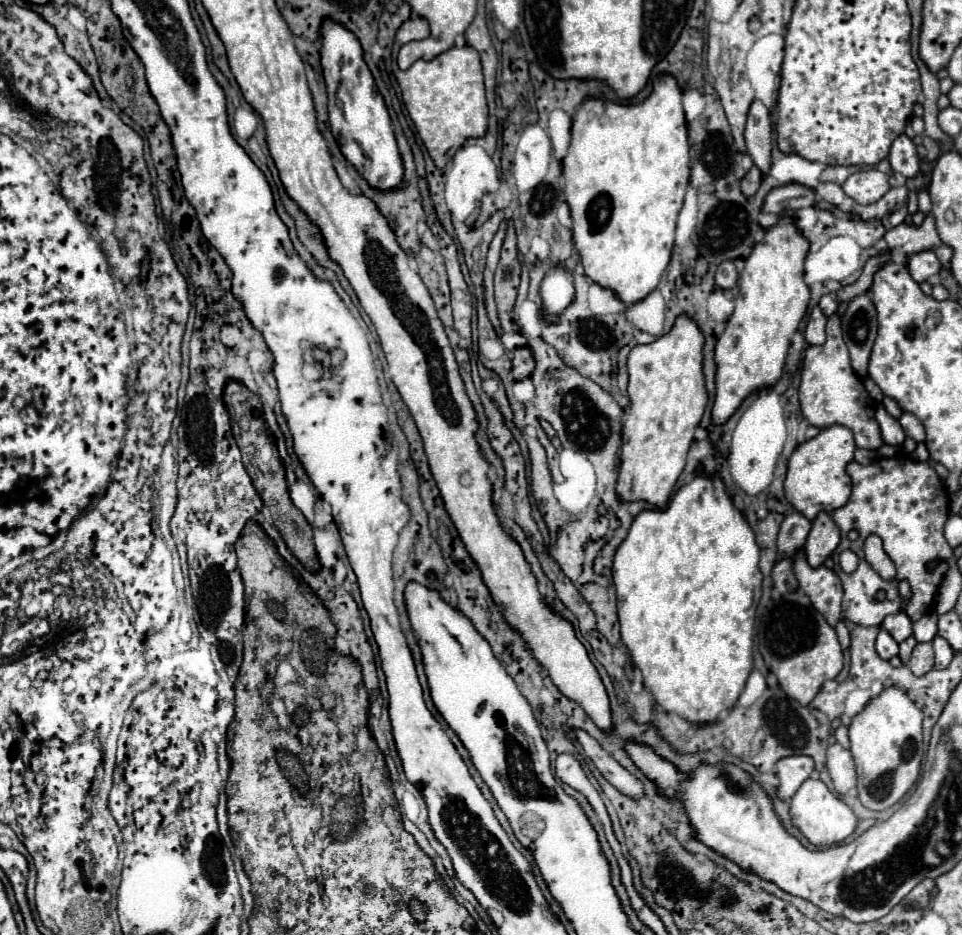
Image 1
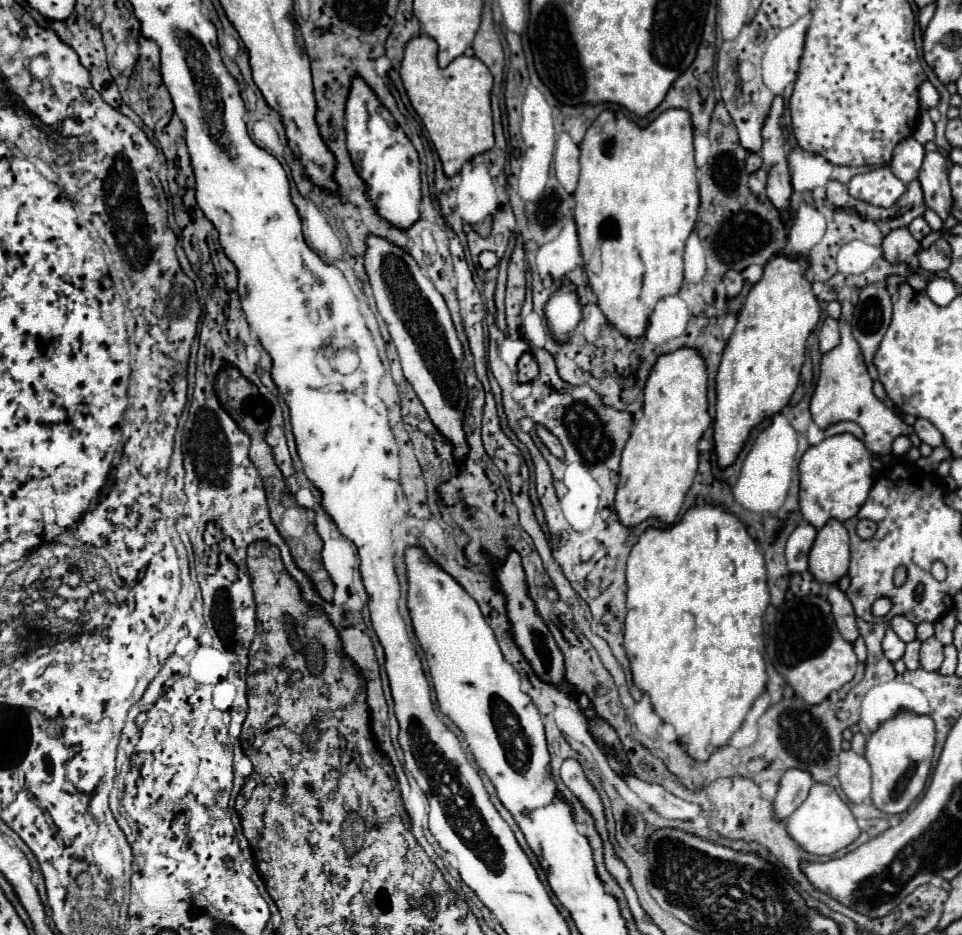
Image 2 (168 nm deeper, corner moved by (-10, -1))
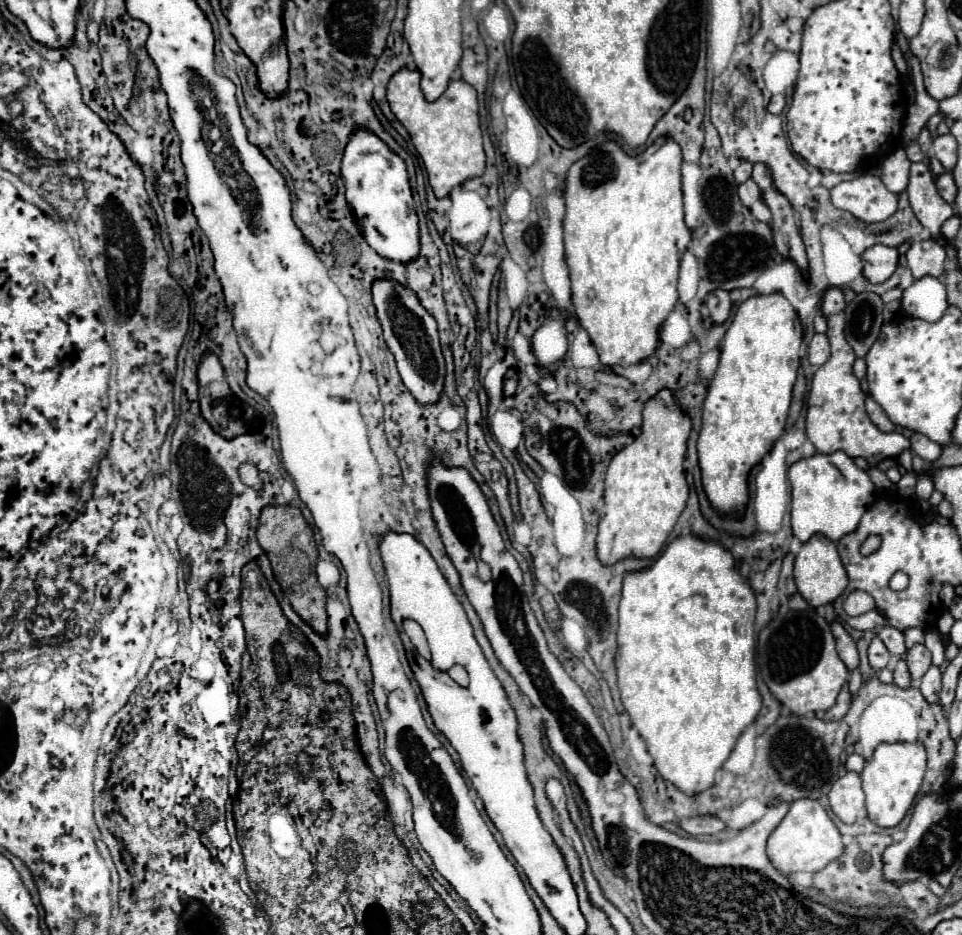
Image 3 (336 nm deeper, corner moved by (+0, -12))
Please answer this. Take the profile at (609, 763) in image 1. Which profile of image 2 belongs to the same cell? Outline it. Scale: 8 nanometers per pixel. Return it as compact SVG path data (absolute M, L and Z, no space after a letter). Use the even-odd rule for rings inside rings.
M628 773L628 775L622 775L624 783L644 801L648 803L658 815L662 817L668 817L668 819L682 819L682 821L688 821L688 819L694 819L700 815L700 807L696 803L688 803L672 793L668 793L662 785L658 783L648 783L648 781L642 781L638 779L636 775Z

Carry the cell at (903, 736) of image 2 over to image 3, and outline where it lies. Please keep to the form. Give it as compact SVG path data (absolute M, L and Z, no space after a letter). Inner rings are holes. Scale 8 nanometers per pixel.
M920 742L914 744L880 744L870 762L866 762L860 778L866 792L868 818L880 828L892 828L902 822L908 808L912 806L926 770L926 750Z

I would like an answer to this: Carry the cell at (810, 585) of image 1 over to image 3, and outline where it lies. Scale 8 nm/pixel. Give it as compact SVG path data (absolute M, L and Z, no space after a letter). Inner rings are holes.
M840 622L832 624L832 634L836 638L836 650L842 658L842 662L846 664L846 668L852 672L858 668L858 650L854 646L854 640L850 638L850 634L844 630L844 626Z

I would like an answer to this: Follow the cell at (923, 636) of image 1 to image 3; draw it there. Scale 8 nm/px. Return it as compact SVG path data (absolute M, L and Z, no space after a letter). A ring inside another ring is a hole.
M922 628L904 630L904 636L906 636L906 648L912 648L914 644L924 644L924 630Z

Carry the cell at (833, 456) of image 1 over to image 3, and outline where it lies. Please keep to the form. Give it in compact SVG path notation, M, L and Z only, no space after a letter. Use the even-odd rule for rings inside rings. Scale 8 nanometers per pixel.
M844 452L814 454L792 464L788 470L792 486L792 532L800 542L814 534L824 534L830 540L840 540L858 528L862 514L874 502L874 482L860 470Z

